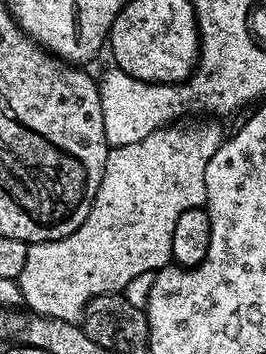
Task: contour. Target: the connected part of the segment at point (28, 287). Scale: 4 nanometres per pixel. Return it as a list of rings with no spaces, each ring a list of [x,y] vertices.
[[[200,119],[197,121],[200,121],[197,125],[188,125],[192,123],[166,125],[150,135],[146,135],[146,139],[138,139],[138,143],[109,148],[102,183],[98,187],[98,195],[94,199],[94,203],[90,207],[90,215],[86,215],[82,227],[78,227],[78,231],[66,235],[60,241],[37,241],[29,244],[26,267],[22,267],[18,284],[23,297],[23,304],[31,312],[38,313],[42,317],[53,317],[54,319],[62,319],[73,323],[79,322],[84,316],[84,309],[90,299],[94,299],[103,293],[120,293],[126,287],[126,283],[130,283],[130,279],[135,279],[138,275],[155,273],[157,269],[163,269],[165,265],[172,261],[172,240],[174,239],[174,227],[178,223],[178,215],[182,215],[182,211],[199,209],[204,205],[206,199],[206,163],[210,163],[210,155],[214,155],[214,151],[220,146],[222,140],[220,129],[216,126],[219,124],[215,120]]]

